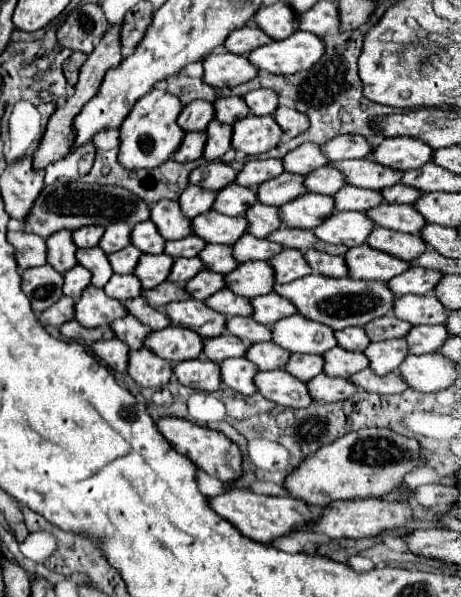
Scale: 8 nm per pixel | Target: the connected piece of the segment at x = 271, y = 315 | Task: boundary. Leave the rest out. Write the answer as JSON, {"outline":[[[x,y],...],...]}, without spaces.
{"outline":[[[268,293],[268,295],[260,295],[250,299],[250,303],[254,305],[254,319],[262,325],[274,325],[278,319],[284,319],[288,315],[296,313],[296,307],[290,301],[284,301],[284,297],[280,297],[278,293]]]}

